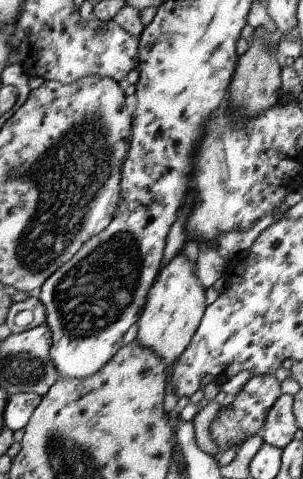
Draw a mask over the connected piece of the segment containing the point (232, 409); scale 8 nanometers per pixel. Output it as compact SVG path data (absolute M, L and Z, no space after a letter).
M274 374L252 376L250 380L244 384L244 388L234 396L234 401L228 404L228 406L220 406L220 410L218 410L218 413L209 426L211 439L216 443L219 451L213 456L217 461L226 450L231 448L238 450L239 445L260 431L262 425L265 424L268 411L274 406L274 403L277 402L278 396L282 394L280 386L282 386L282 384L274 378Z

